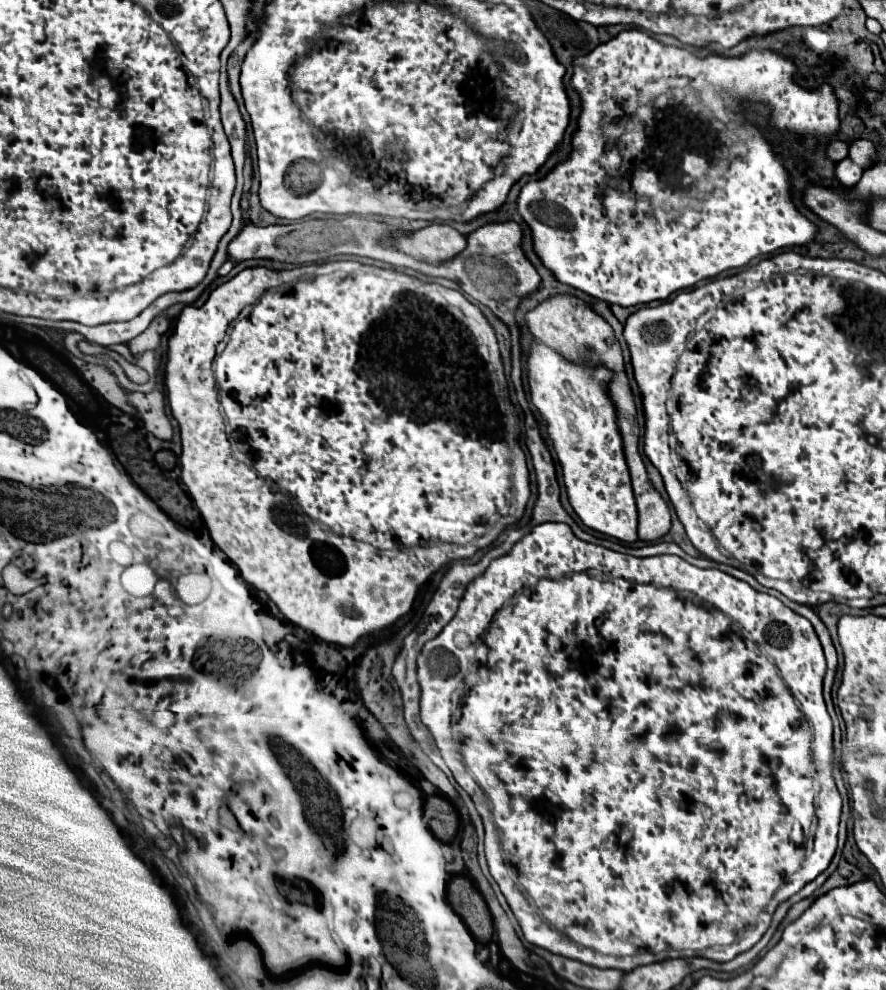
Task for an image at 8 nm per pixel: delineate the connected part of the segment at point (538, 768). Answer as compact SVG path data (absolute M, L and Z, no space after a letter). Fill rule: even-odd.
M559 522L535 526L505 556L493 560L483 574L473 578L465 586L463 598L453 620L433 640L425 642L417 656L417 682L421 688L419 716L423 726L431 732L445 764L453 772L453 778L471 796L477 812L483 818L485 858L489 864L489 872L499 884L529 944L565 958L581 960L583 964L625 972L654 962L694 956L704 957L713 962L729 962L737 954L741 954L741 950L751 948L761 940L761 936L771 924L777 904L789 900L807 882L811 882L827 870L837 850L841 796L831 774L833 730L821 694L823 674L826 673L827 665L823 648L815 636L817 634L807 618L795 614L781 600L769 594L761 594L753 590L749 584L721 570L701 570L697 566L691 566L683 558L669 554L653 558L635 558L619 554L603 546L595 546L575 538L571 528ZM631 622L645 624L637 626L637 632L631 632ZM479 642L483 642L485 648L477 648L475 654L475 644ZM731 944L735 946L735 950L727 950Z

